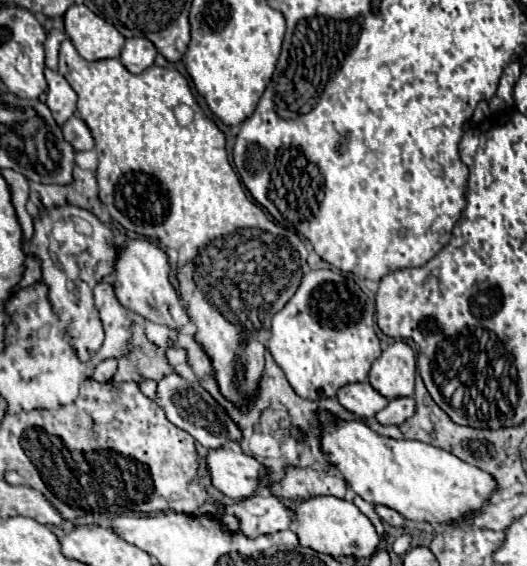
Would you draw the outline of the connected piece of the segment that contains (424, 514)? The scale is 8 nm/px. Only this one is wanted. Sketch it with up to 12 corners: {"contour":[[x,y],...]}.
{"contour":[[319,414],[323,450],[371,504],[449,526],[489,472],[361,420]]}

